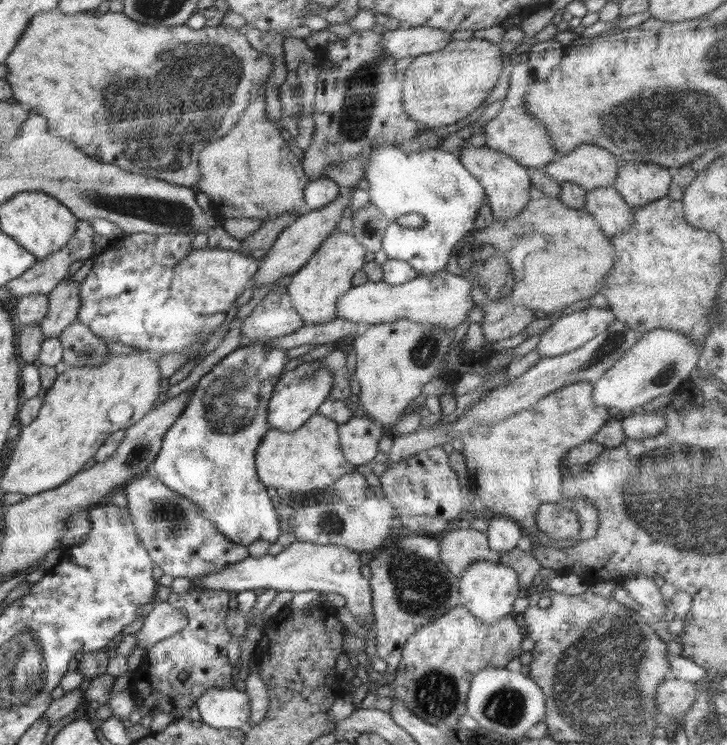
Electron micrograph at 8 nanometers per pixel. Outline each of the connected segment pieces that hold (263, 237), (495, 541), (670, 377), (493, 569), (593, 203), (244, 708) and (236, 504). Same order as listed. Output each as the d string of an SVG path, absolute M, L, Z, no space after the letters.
M287 212L273 219L263 221L262 226L242 241L240 252L248 254L254 249L269 249L278 235L295 219L296 213Z
M490 515L489 524L484 531L491 550L501 552L502 555L514 550L518 539L522 536L518 524L505 515Z
M650 329L638 338L638 342L632 348L626 350L626 354L622 358L618 359L598 380L593 382L593 401L602 408L617 408L622 412L633 412L636 407L644 406L658 396L664 396L664 394L678 390L681 384L689 378L692 370L696 368L701 350L694 342L690 342L690 338L686 338L684 334L680 334L677 330Z
M480 560L459 576L459 605L467 608L481 621L496 622L503 616L514 614L512 605L518 598L520 588L517 572L513 568L499 562Z
M612 187L592 189L585 194L584 208L598 221L608 237L628 230L633 223L633 207Z
M214 687L203 691L195 702L200 721L215 729L240 729L249 726L250 697L235 687Z
M244 346L244 348L237 348L231 354L228 354L225 358L222 358L209 373L202 376L202 378L195 385L193 393L188 399L188 404L184 408L184 412L178 416L178 420L168 427L168 430L164 433L162 444L154 462L146 472L159 478L168 488L183 494L188 500L191 500L201 512L201 515L208 520L211 520L215 527L226 538L229 538L232 542L241 544L242 546L249 546L256 540L267 540L270 544L276 542L278 536L281 534L281 528L275 511L274 505L270 500L267 493L267 487L258 478L258 473L255 467L255 454L256 449L260 442L262 442L263 436L271 428L266 422L266 415L268 415L268 404L270 402L273 388L276 386L278 379L284 373L283 370L286 363L289 362L288 356L286 356L286 350L280 350L280 348L270 348L270 346Z

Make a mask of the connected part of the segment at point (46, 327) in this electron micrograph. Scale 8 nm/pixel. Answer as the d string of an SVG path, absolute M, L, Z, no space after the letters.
M67 276L47 295L49 310L39 323L44 338L59 336L67 326L77 321L80 309L78 290L79 286L70 280L70 276Z

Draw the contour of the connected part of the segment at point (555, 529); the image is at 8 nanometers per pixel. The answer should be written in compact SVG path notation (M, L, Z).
M546 503L538 507L535 516L538 528L552 541L576 535L580 528L578 515L559 503Z

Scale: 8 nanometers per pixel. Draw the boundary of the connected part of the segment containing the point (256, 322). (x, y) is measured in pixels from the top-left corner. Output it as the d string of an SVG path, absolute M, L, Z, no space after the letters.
M268 293L241 325L242 339L276 339L304 326L286 293Z

